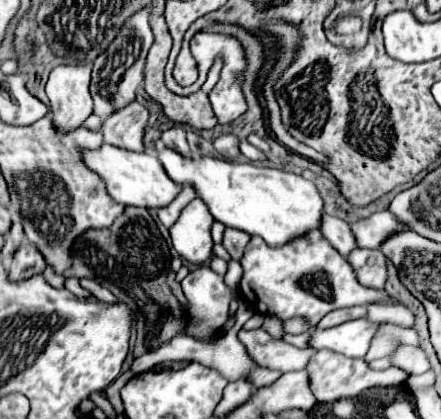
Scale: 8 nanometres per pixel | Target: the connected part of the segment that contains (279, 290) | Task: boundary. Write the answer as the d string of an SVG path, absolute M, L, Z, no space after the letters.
M314 229L288 241L282 247L270 247L260 237L250 237L240 265L240 297L260 315L276 315L278 319L306 317L312 325L316 325L322 315L334 309L368 305L376 301L392 303L392 299L386 299L384 291L362 287L354 279L354 271L346 259L334 251L326 239L322 239L320 231Z

